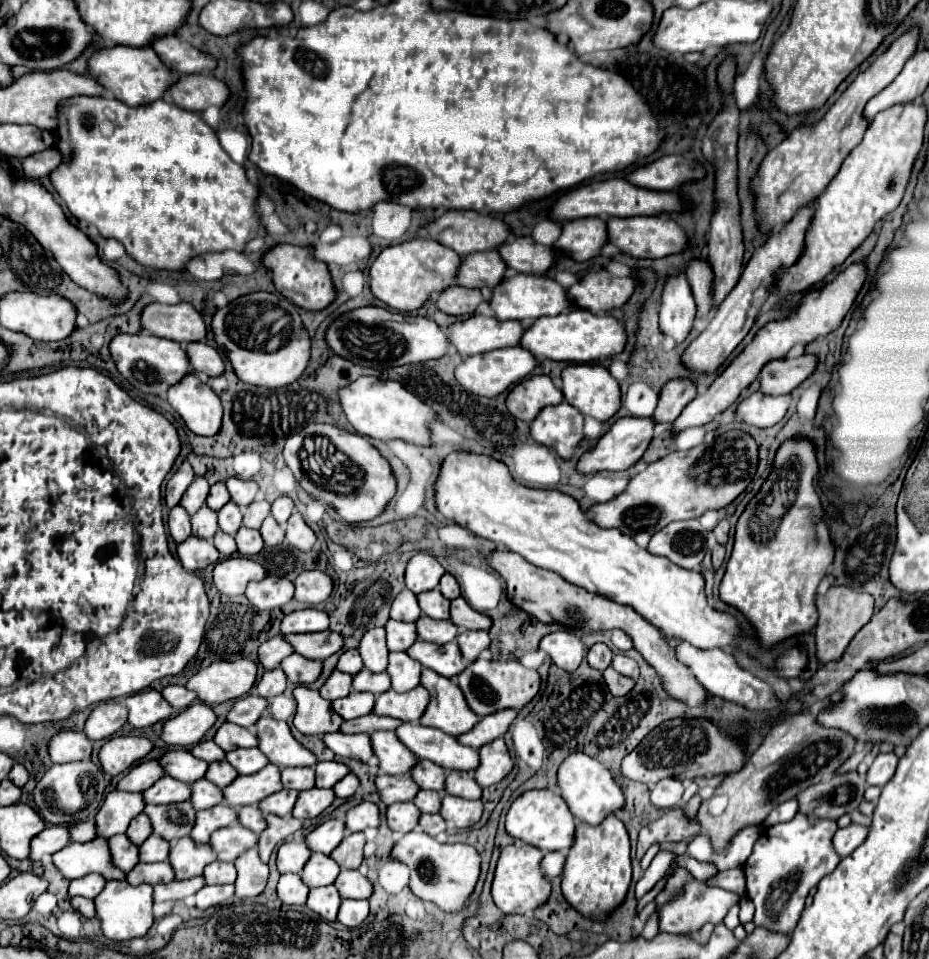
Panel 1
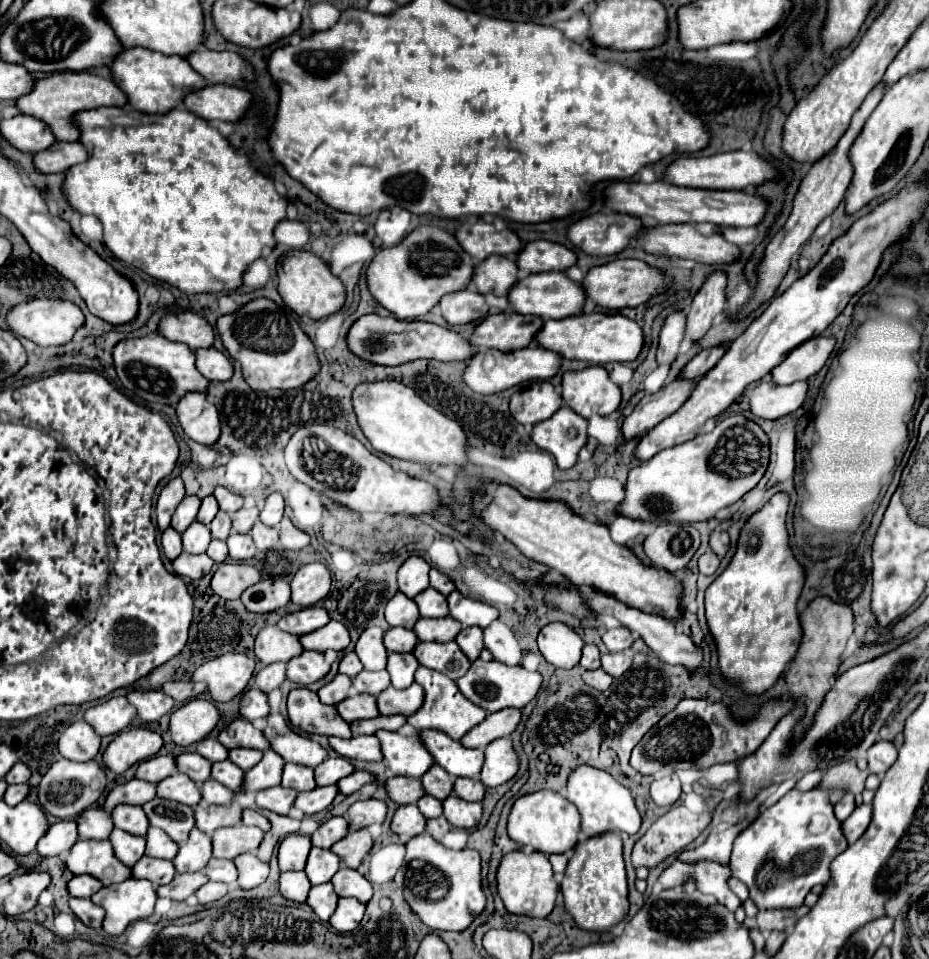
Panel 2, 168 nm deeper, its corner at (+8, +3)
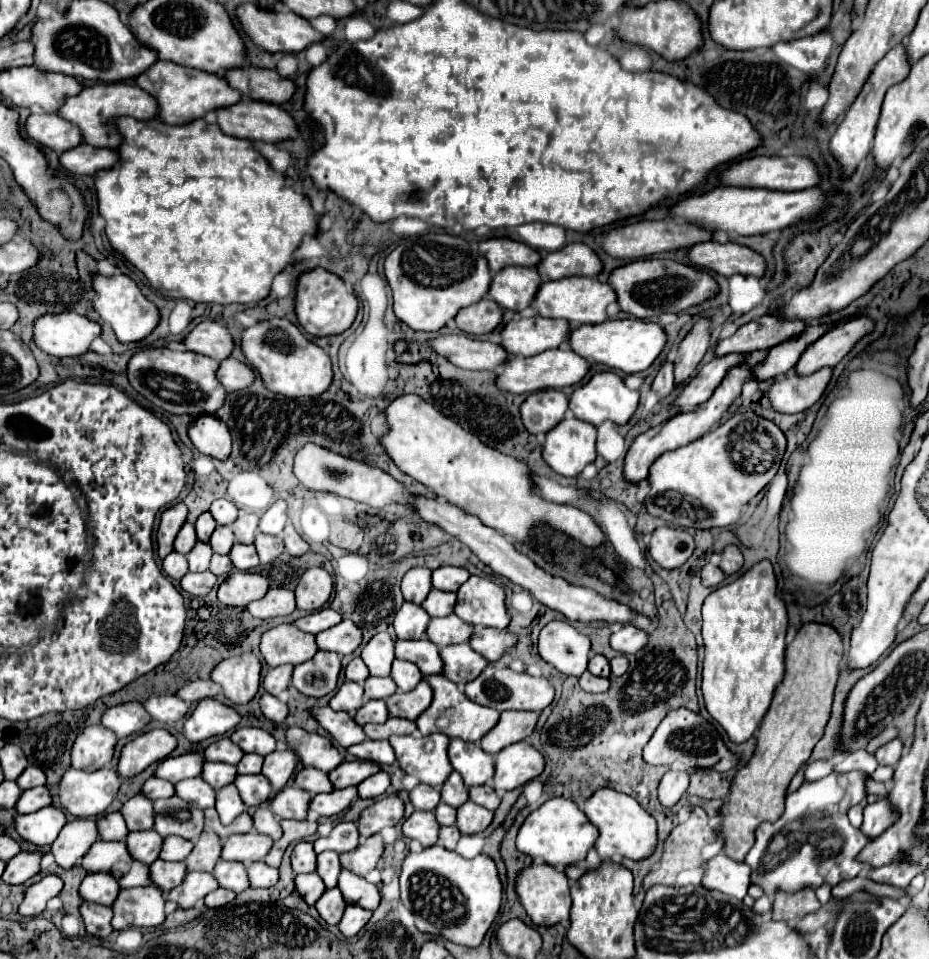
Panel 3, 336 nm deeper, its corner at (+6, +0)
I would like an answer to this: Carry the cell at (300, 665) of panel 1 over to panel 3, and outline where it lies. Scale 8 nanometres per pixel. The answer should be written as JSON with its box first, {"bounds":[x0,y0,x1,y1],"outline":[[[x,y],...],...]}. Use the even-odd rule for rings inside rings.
{"bounds":[293,651,341,697],"outline":[[[317,651],[313,659],[301,663],[293,671],[293,687],[311,697],[323,697],[337,685],[341,657],[329,651]]]}

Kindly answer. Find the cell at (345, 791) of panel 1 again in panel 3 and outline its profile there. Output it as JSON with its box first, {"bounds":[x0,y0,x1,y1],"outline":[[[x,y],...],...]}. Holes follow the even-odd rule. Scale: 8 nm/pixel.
{"bounds":[357,771,391,799],"outline":[[[379,771],[375,773],[373,777],[365,779],[361,785],[357,785],[357,793],[361,799],[369,799],[369,797],[379,797],[383,795],[387,789],[389,789],[391,781],[389,781],[389,775],[385,771]]]}

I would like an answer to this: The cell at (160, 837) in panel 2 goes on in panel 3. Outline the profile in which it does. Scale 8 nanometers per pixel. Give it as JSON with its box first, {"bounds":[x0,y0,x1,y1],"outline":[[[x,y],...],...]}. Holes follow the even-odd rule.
{"bounds":[159,835,193,861],"outline":[[[167,835],[163,839],[163,845],[161,845],[161,851],[159,851],[159,857],[163,861],[183,861],[193,849],[193,843],[191,841],[185,841],[177,835]]]}

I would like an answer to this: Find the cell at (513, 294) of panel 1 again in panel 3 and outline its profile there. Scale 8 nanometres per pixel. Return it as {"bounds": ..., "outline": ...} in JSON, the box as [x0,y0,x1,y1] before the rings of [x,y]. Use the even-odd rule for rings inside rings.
{"bounds":[531,277,615,325],"outline":[[[563,277],[557,281],[541,283],[539,291],[535,293],[535,299],[531,301],[531,307],[541,317],[565,319],[569,323],[583,325],[583,323],[603,323],[605,309],[613,301],[615,301],[615,291],[607,283],[599,283],[595,279],[589,279],[589,277]]]}

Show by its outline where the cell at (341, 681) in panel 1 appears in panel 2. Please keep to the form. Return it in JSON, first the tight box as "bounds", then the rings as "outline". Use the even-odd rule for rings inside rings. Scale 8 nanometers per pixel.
{"bounds":[317,674,353,706],"outline":[[[337,674],[329,684],[325,684],[317,694],[321,698],[323,704],[331,704],[331,706],[337,706],[339,702],[343,702],[349,694],[351,694],[351,686],[353,686],[353,680],[345,674]]]}

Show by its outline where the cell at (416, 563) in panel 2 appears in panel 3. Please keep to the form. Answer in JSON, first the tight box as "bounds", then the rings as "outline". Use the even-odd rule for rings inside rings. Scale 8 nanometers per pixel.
{"bounds":[401,567,433,605],"outline":[[[425,567],[409,569],[401,581],[401,591],[403,591],[405,601],[417,603],[417,605],[421,605],[425,601],[431,587],[433,587],[431,585],[431,569],[425,569]]]}

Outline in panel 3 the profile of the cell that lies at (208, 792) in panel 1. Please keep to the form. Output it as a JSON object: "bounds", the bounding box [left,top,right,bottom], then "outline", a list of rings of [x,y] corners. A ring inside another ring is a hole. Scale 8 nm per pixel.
{"bounds":[215,785,245,823],"outline":[[[225,785],[217,791],[217,803],[215,803],[215,809],[219,813],[219,819],[221,823],[231,823],[239,813],[245,811],[245,805],[239,797],[239,791],[235,785]]]}

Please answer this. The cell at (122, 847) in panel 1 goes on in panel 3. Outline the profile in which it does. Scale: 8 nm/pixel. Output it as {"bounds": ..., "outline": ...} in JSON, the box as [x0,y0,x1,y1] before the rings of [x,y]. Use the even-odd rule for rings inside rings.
{"bounds":[125,829,161,863],"outline":[[[149,829],[149,831],[135,831],[135,833],[129,833],[125,843],[127,843],[127,849],[129,849],[129,855],[133,859],[137,859],[139,863],[153,863],[157,857],[159,857],[159,849],[161,849],[161,835],[157,835],[155,829]]]}

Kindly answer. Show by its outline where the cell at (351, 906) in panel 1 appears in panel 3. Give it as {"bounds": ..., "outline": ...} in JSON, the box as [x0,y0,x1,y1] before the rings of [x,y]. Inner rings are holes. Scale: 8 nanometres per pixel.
{"bounds":[339,905,371,937],"outline":[[[347,905],[345,913],[343,913],[343,919],[339,921],[339,931],[345,935],[345,937],[355,937],[363,925],[371,919],[371,911],[365,911],[361,907],[353,907],[353,905]]]}

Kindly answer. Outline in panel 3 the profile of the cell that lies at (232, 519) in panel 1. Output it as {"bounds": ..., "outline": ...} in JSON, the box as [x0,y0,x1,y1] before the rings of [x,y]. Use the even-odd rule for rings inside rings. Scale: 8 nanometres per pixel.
{"bounds":[209,525,235,555],"outline":[[[217,525],[217,529],[213,531],[213,535],[209,539],[209,545],[213,547],[213,551],[221,553],[221,555],[227,555],[231,551],[233,543],[235,543],[235,535],[229,525]]]}

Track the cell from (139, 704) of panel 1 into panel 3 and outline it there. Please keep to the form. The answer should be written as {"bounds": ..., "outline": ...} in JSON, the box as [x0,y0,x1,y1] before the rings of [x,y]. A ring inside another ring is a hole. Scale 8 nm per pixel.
{"bounds":[143,695,189,725],"outline":[[[177,695],[149,697],[143,705],[155,721],[161,721],[161,723],[167,723],[167,725],[179,721],[189,711],[189,705],[181,699],[177,699]]]}

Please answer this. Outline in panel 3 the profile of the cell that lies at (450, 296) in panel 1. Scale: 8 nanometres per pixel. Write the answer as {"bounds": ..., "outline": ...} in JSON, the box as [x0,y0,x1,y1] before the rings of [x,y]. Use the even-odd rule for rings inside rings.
{"bounds":[455,297,503,335],"outline":[[[483,297],[481,301],[459,309],[459,313],[455,315],[455,325],[465,333],[481,335],[493,331],[501,323],[501,317],[503,317],[501,307],[491,299]]]}

